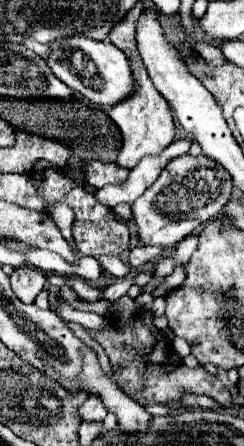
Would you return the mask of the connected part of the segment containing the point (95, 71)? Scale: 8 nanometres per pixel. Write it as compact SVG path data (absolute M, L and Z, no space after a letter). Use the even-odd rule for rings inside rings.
M69 36L69 40L57 40L57 44L51 44L49 48L51 48L51 56L47 64L53 70L53 74L63 84L77 90L93 104L111 108L133 94L135 78L129 60L111 42L95 42L95 40L85 40L83 36Z

